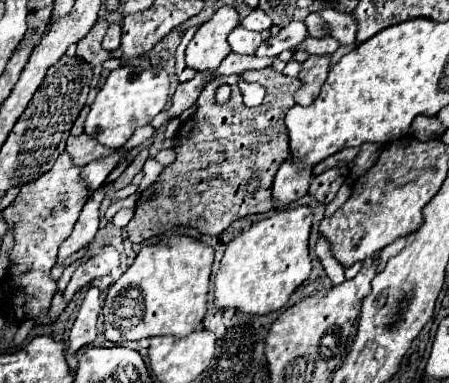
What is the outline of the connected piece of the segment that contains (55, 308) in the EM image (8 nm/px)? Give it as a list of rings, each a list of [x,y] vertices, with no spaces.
[[[57,292],[54,295],[51,301],[50,308],[48,310],[47,314],[48,319],[55,320],[56,318],[58,318],[58,316],[63,312],[67,305],[68,302],[65,303],[65,301],[63,301],[63,293]]]

